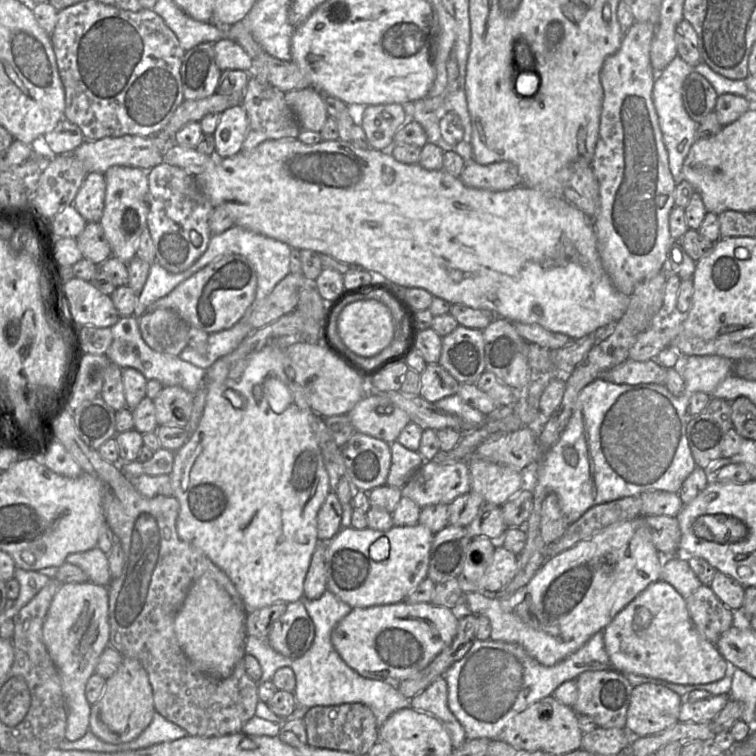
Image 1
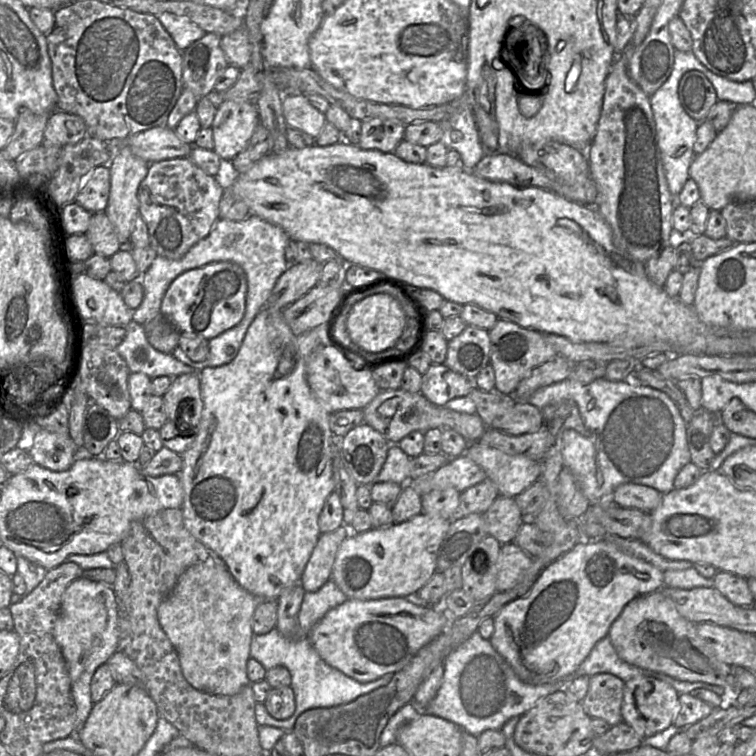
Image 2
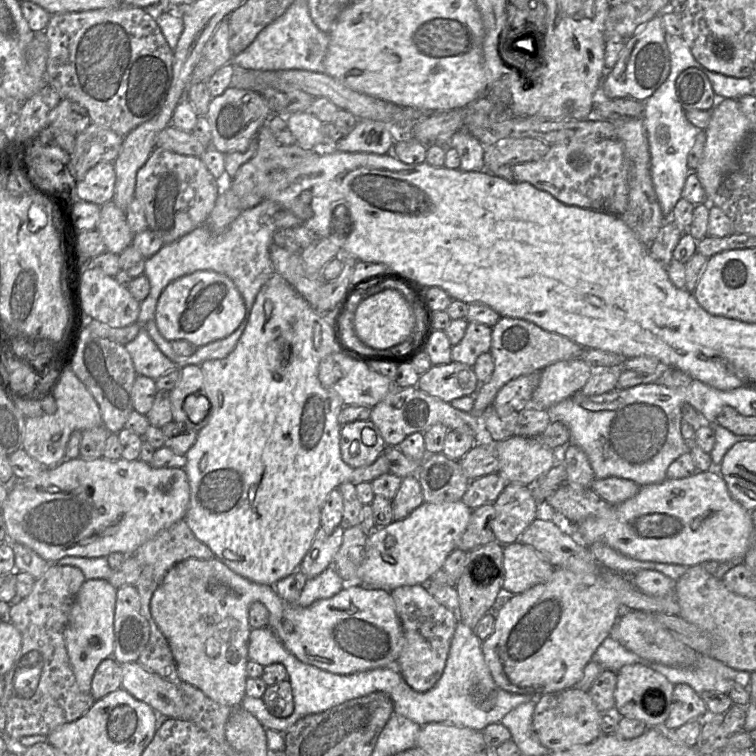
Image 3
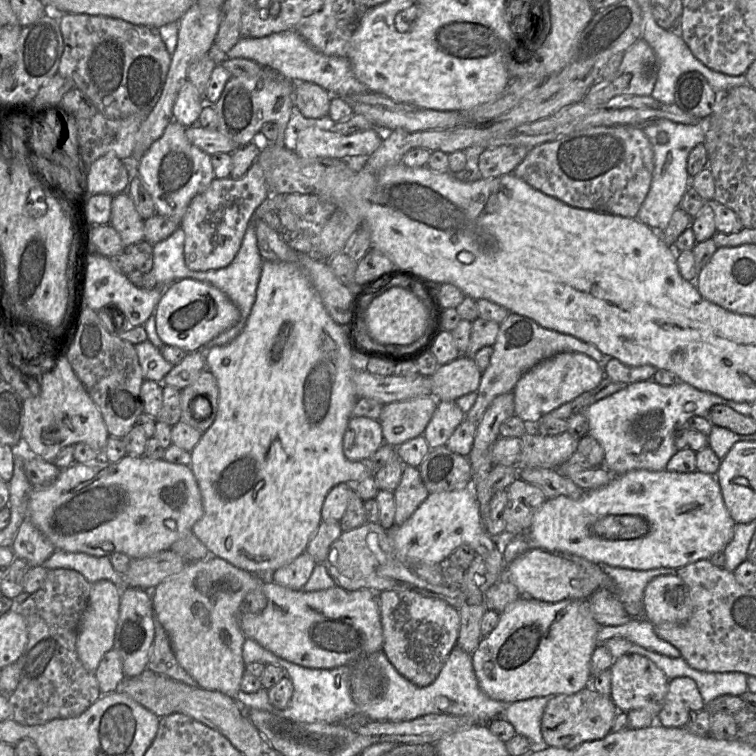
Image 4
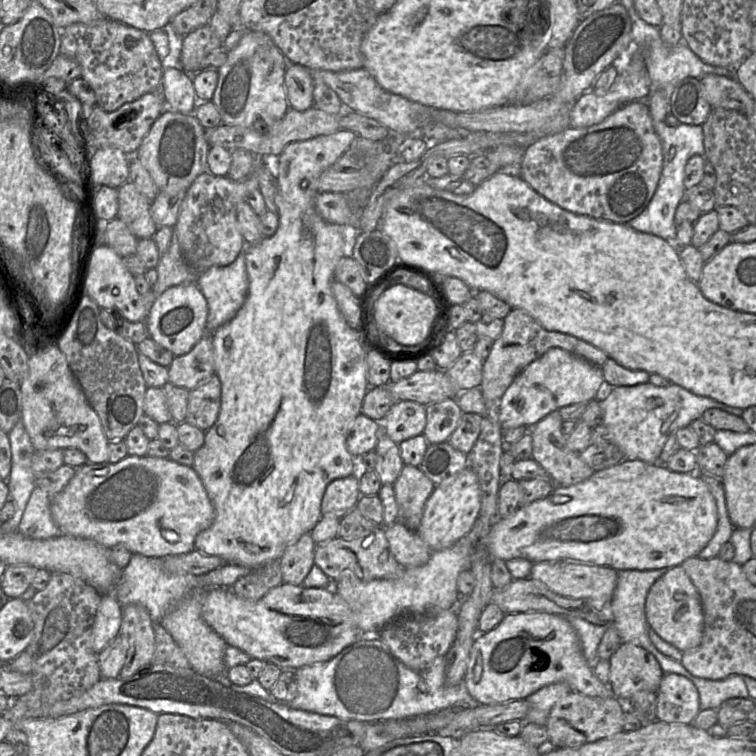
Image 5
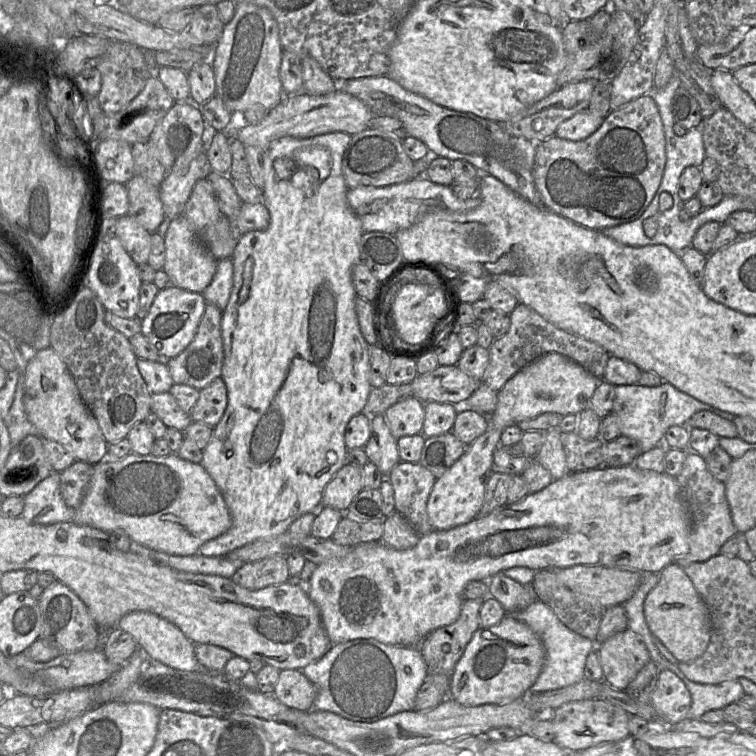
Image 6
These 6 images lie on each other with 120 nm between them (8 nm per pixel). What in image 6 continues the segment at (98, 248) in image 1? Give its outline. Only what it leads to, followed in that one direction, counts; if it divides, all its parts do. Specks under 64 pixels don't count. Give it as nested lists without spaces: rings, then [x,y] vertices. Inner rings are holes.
[[[138,175],[125,185],[129,199],[128,215],[148,232],[156,232],[165,219],[159,187]]]

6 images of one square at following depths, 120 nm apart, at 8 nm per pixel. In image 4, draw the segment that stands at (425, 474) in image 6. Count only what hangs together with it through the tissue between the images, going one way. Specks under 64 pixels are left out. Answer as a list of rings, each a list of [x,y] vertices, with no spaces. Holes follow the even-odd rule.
[[[404,465],[400,482],[394,490],[395,526],[404,524],[429,494],[418,467]]]

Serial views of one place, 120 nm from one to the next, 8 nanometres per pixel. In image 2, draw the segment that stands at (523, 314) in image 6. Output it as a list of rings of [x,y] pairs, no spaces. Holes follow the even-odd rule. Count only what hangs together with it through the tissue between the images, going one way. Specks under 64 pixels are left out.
[[[498,319],[489,330],[491,342],[490,365],[495,372],[495,390],[513,395],[518,384],[528,377],[532,370],[557,356],[556,350],[545,340],[544,334],[523,328],[514,322]]]

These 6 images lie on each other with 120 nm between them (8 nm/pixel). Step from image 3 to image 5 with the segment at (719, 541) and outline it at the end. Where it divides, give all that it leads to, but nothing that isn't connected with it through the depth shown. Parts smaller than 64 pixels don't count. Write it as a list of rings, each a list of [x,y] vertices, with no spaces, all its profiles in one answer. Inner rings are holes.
[[[624,460],[614,466],[595,471],[592,476],[583,482],[570,485],[556,485],[553,491],[545,498],[535,500],[527,505],[520,506],[511,516],[497,518],[492,524],[485,538],[485,546],[493,559],[499,558],[505,562],[515,558],[524,558],[533,563],[544,561],[579,560],[583,565],[598,565],[620,570],[654,570],[681,565],[690,557],[696,557],[712,539],[717,529],[718,513],[714,496],[708,485],[699,473],[680,473],[671,471],[663,464],[649,464],[641,460]]]

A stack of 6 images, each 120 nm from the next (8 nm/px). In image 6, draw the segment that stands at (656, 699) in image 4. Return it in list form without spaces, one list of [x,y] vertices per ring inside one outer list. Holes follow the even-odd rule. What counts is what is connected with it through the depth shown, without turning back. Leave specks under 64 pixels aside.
[[[629,628],[597,643],[596,650],[603,669],[603,681],[622,691],[652,660],[643,638]]]

